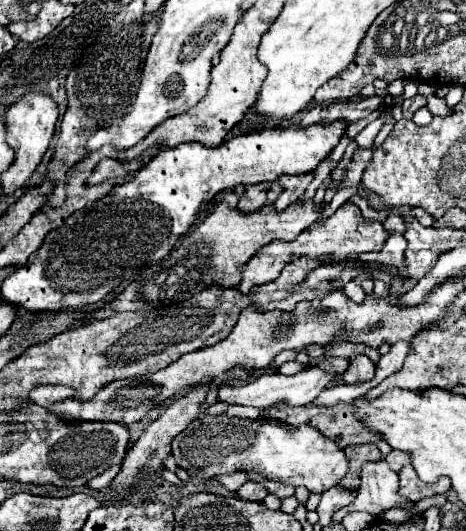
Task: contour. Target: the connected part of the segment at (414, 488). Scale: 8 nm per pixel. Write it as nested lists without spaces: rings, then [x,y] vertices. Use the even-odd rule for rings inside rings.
[[[406,465],[404,469],[400,469],[398,475],[400,475],[400,491],[398,493],[402,497],[406,497],[408,501],[420,501],[424,497],[446,493],[450,489],[450,479],[446,479],[446,477],[442,477],[438,483],[424,485],[424,481],[418,479],[412,465]]]

